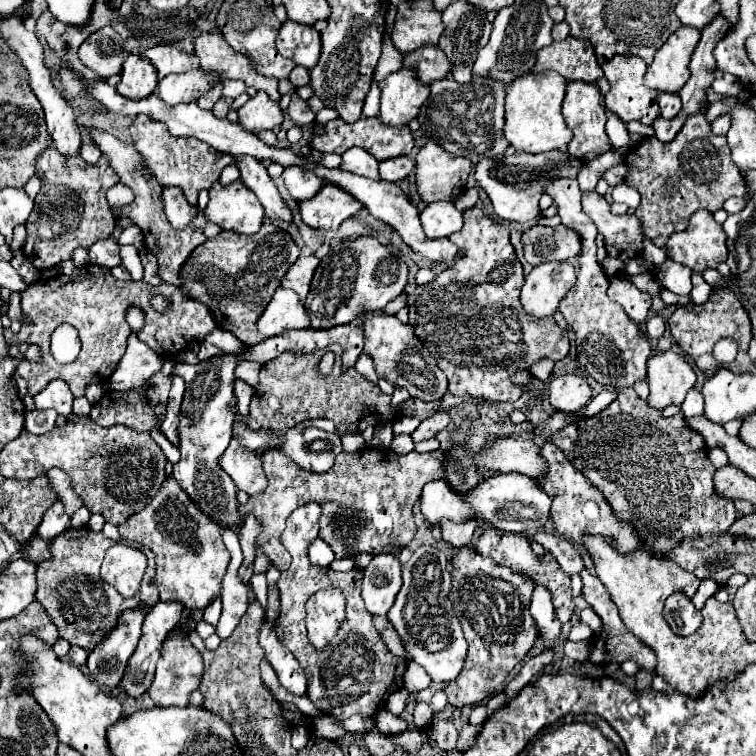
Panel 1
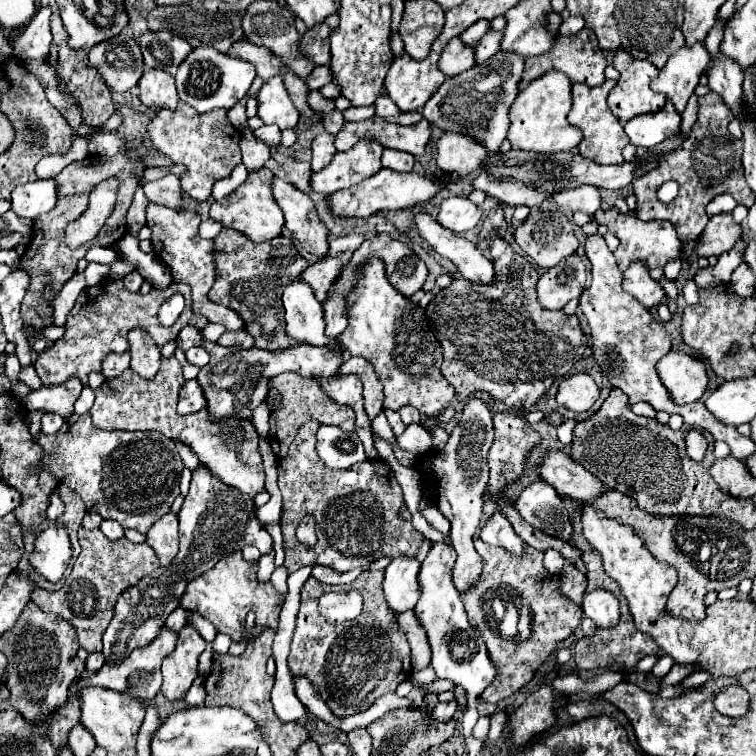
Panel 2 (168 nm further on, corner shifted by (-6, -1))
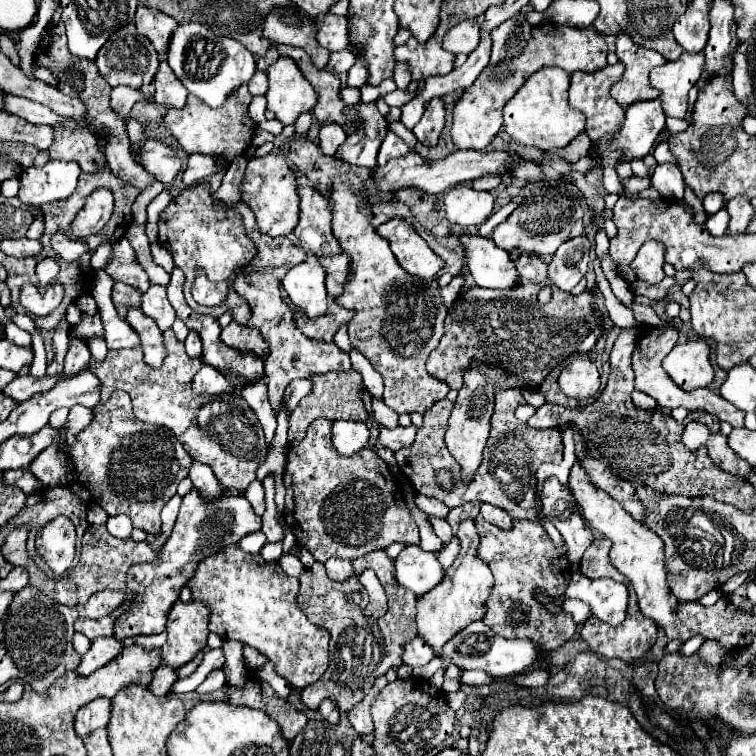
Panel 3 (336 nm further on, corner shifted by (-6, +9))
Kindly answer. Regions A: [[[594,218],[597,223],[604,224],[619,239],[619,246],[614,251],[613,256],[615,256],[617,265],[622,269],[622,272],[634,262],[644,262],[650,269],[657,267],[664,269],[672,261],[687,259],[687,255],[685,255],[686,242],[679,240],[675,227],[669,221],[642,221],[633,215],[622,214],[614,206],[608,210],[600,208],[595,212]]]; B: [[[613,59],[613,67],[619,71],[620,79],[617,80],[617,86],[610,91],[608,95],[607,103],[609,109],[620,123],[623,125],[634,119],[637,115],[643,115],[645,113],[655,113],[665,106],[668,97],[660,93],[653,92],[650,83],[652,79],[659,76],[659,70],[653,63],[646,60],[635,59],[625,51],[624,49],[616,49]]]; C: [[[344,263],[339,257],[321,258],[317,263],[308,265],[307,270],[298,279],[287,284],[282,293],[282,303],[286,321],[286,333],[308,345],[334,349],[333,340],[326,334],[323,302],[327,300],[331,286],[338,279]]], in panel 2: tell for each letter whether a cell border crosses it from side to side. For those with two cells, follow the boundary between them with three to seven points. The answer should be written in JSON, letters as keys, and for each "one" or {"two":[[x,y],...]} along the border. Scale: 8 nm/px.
{"A":"one","B":"one","C":{"two":[[297,279],[302,279],[312,289],[314,296],[321,304]]}}

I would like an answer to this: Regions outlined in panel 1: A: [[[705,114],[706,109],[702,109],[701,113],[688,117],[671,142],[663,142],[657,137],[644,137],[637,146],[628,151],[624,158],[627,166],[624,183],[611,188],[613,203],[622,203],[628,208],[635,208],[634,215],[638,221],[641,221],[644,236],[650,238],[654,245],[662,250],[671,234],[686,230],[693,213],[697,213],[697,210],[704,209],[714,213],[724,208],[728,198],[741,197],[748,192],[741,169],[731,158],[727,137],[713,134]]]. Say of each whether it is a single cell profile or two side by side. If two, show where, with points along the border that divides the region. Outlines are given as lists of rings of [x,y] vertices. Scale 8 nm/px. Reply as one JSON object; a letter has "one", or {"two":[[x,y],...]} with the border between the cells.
{"A":{"two":[[624,183],[631,185],[640,196],[639,203],[635,209]]}}

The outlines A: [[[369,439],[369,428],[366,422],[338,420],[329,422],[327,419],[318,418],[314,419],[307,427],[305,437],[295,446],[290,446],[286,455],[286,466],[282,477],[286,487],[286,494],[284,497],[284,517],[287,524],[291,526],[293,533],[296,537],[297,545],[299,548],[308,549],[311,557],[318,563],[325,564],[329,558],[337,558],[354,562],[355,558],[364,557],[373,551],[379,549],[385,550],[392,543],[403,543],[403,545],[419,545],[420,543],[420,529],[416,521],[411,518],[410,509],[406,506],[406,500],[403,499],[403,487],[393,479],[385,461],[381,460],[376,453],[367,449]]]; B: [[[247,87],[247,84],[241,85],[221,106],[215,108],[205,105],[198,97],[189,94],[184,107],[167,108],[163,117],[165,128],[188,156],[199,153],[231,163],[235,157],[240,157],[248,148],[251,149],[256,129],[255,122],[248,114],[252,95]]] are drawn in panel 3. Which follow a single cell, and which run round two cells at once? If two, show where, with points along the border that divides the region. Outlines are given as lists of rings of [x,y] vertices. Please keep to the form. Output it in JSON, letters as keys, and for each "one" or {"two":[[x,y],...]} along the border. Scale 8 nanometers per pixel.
{"A":{"two":[[332,422],[330,426],[330,446],[341,456],[353,454],[362,448],[366,448]]},"B":"one"}

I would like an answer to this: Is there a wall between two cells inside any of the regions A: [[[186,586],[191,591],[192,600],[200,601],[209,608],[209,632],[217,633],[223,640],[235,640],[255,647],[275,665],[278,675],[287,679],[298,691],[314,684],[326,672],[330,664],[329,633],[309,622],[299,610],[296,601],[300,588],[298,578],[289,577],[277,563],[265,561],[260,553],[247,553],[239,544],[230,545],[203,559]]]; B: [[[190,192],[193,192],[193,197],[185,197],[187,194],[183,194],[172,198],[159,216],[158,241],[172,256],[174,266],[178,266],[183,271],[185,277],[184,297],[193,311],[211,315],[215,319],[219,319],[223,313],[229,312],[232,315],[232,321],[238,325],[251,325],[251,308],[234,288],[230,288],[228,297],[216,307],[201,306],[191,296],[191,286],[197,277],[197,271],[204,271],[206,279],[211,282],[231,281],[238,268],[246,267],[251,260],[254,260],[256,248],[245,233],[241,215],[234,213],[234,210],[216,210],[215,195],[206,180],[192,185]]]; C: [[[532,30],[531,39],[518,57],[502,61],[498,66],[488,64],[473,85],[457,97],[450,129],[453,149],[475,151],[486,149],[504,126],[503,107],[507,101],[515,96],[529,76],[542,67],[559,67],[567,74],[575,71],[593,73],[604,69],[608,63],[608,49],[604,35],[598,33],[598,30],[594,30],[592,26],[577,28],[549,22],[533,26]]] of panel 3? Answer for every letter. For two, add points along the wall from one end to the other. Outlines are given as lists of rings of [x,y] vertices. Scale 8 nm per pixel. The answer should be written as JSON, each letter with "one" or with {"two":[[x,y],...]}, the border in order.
{"A":"one","B":"one","C":"one"}

